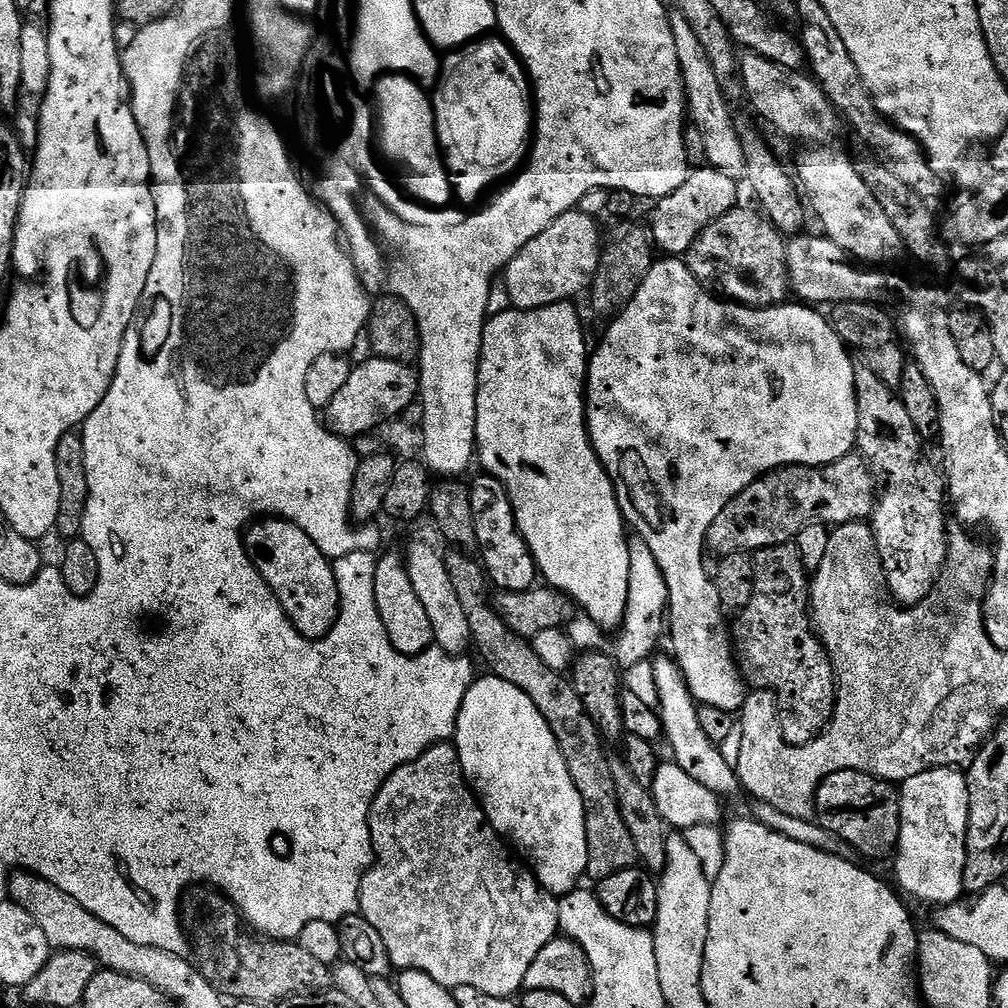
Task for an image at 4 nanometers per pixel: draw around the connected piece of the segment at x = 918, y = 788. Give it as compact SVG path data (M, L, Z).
M931 768L903 781L898 791L900 842L894 861L899 891L905 897L925 900L931 906L957 903L965 895L966 834L970 810L967 775L956 768Z

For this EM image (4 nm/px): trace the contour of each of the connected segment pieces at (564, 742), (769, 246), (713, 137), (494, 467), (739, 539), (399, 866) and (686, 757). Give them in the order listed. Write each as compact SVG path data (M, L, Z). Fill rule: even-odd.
M452 550L449 553L447 553L446 559L450 570L450 582L454 582L454 591L457 592L458 598L462 602L462 611L466 613L466 619L470 622L470 634L475 651L480 651L481 658L492 667L489 668L491 675L518 686L518 690L522 690L522 694L526 694L526 698L530 698L530 702L534 702L534 706L538 706L542 718L546 718L546 722L562 750L566 770L570 770L570 778L574 782L574 786L578 786L578 794L582 794L584 817L586 818L586 846L588 847L587 879L598 882L602 878L610 878L610 874L618 874L618 870L637 867L638 857L634 838L630 838L630 830L626 828L626 822L618 804L614 778L610 774L608 765L609 753L604 752L606 741L600 735L594 718L590 718L586 706L582 706L582 698L578 698L578 690L574 690L572 681L567 675L550 670L550 666L546 666L546 662L542 662L542 658L538 658L538 654L534 654L531 639L514 634L510 630L510 626L506 626L506 622L490 603L490 600L484 597L486 576L481 565L471 555L459 550Z
M731 208L726 215L702 230L702 234L686 253L686 263L694 278L698 278L698 282L713 293L750 308L775 308L777 304L785 303L790 296L788 240L784 233L773 226L763 211L753 208Z
M673 11L668 17L670 26L674 30L674 46L678 49L678 64L684 83L684 98L686 112L690 117L691 127L697 128L702 133L706 145L706 158L713 168L722 170L731 180L739 181L746 170L746 154L742 150L740 141L741 129L736 128L736 120L732 117L730 102L724 97L722 86L718 86L718 74L714 74L714 66L702 48L702 42L694 34L690 22L682 18L682 14Z
M575 303L551 304L545 308L534 310L509 310L491 317L484 325L482 346L480 347L480 373L478 374L478 406L476 407L476 456L487 475L498 478L502 486L510 494L510 502L514 506L514 514L518 522L518 530L522 538L532 551L536 559L536 566L541 577L544 576L551 587L566 593L570 599L576 601L591 623L597 624L601 630L608 628L619 629L624 623L626 602L630 590L630 550L628 549L629 537L624 536L626 525L624 515L620 513L616 491L612 479L606 474L602 462L588 437L588 417L586 415L586 385L588 382L588 361L590 359L590 344L584 337L584 324L580 321L580 312L575 308Z
M859 454L843 456L832 464L823 464L821 468L807 468L801 464L785 466L775 472L765 472L749 488L742 490L742 494L735 496L726 506L726 510L722 510L722 514L714 518L714 526L710 526L706 544L718 557L739 552L755 554L764 548L793 543L797 534L811 524L835 526L867 521L877 499L878 488L874 477L868 471L864 457Z
M448 742L436 744L425 750L414 762L394 770L394 774L390 774L382 790L378 790L368 821L372 835L374 863L362 878L359 914L364 916L366 922L370 922L382 936L389 950L393 969L418 970L422 974L430 974L434 982L438 982L449 990L462 986L474 986L474 990L482 994L505 998L515 997L517 995L515 992L519 993L524 988L526 970L530 970L534 958L542 954L542 950L551 940L557 939L560 932L560 900L536 881L536 875L533 874L532 869L521 863L514 855L513 849L496 833L494 826L486 818L484 809L480 807L475 792L468 786L468 780L464 777L462 762L458 758L455 747Z
M671 655L659 656L651 661L650 667L652 680L656 683L656 696L660 699L658 711L660 721L664 724L662 736L665 741L668 739L668 744L672 747L671 759L682 770L686 770L686 774L690 774L694 782L702 782L702 786L706 786L706 790L710 790L715 796L727 798L735 792L739 793L740 779L736 777L735 768L731 768L726 758L722 758L719 747L712 744L710 738L706 738L698 722L698 705L692 699L692 691L688 688L682 670Z

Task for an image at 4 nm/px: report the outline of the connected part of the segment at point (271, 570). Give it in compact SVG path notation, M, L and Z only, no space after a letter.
M261 518L243 533L243 537L250 562L258 574L262 574L294 627L307 640L323 640L329 636L339 618L339 592L333 561L324 556L316 543L289 520Z

